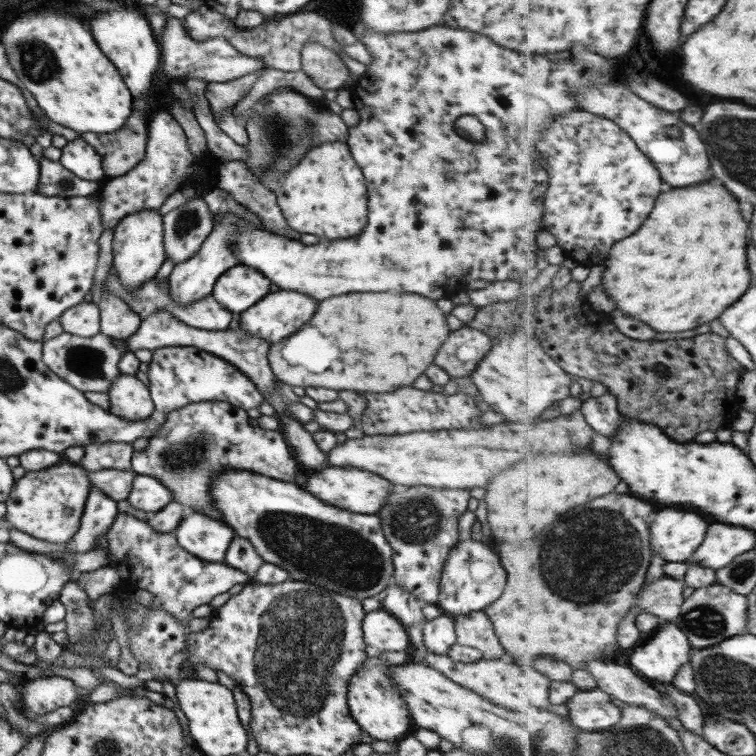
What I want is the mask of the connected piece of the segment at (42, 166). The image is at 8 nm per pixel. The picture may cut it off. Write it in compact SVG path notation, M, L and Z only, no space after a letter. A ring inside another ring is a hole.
M42 156L39 162L39 181L36 192L47 196L89 197L98 191L97 182L76 178L65 170L62 162L51 162Z

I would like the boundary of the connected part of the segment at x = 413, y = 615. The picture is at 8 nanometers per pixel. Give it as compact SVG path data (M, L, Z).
M394 582L386 587L385 598L380 601L381 609L393 616L405 628L423 623L421 609L426 602L417 600L415 596L407 594L405 590L395 586Z

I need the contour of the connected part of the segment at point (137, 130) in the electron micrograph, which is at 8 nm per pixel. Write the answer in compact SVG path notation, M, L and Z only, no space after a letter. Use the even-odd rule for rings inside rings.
M133 112L127 122L109 134L83 132L80 139L101 157L105 178L113 179L127 174L144 157L148 138L148 116Z

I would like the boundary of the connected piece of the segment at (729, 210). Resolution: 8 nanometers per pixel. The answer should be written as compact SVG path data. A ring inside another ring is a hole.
M703 182L689 188L673 188L657 198L651 218L639 234L617 242L611 250L601 285L617 300L627 316L647 322L657 332L685 332L719 319L731 305L751 288L751 272L747 258L749 221L745 220L739 200L725 188Z

